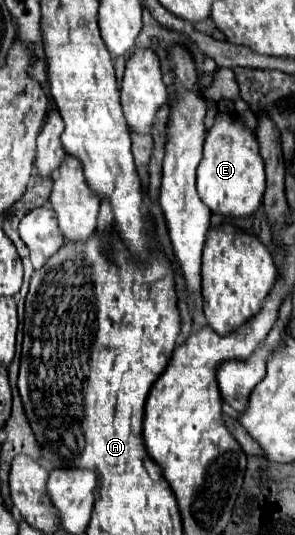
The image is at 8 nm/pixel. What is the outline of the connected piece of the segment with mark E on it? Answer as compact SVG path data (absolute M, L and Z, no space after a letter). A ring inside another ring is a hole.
M217 116L215 124L207 130L203 160L197 168L197 190L201 200L223 216L249 216L261 206L265 192L263 158L255 132L239 118Z

